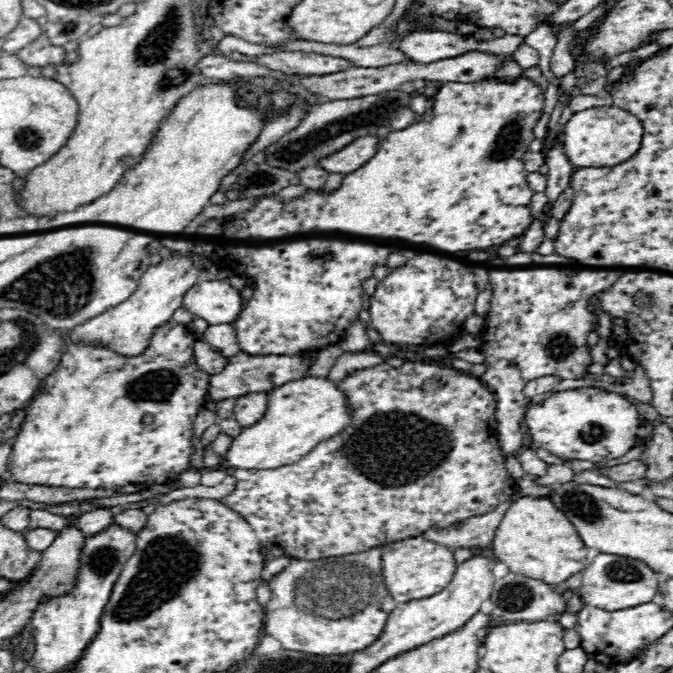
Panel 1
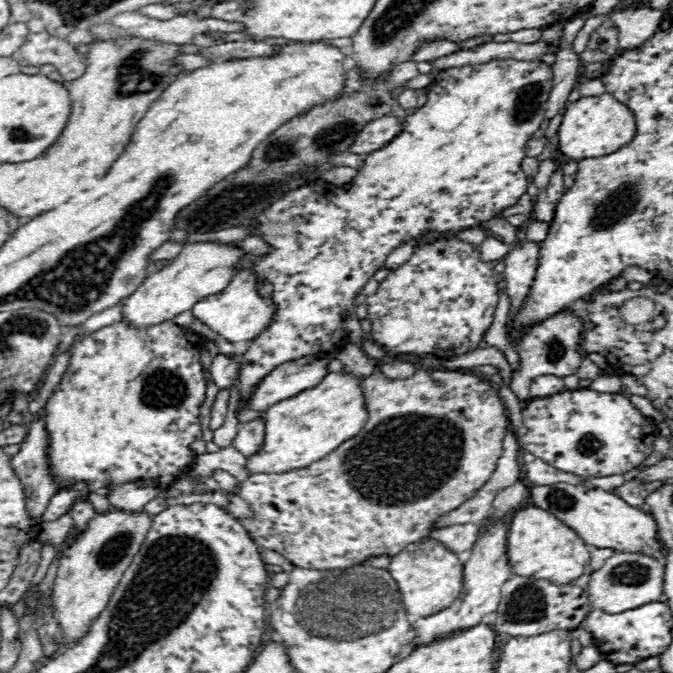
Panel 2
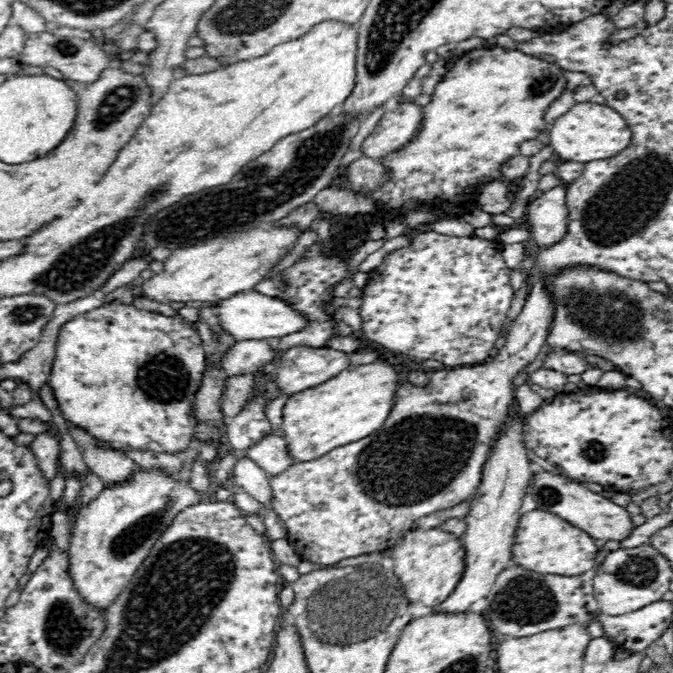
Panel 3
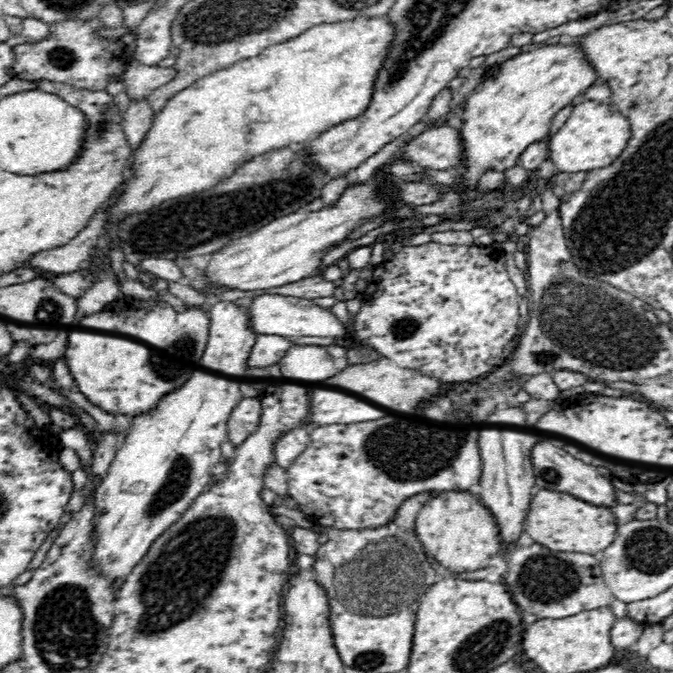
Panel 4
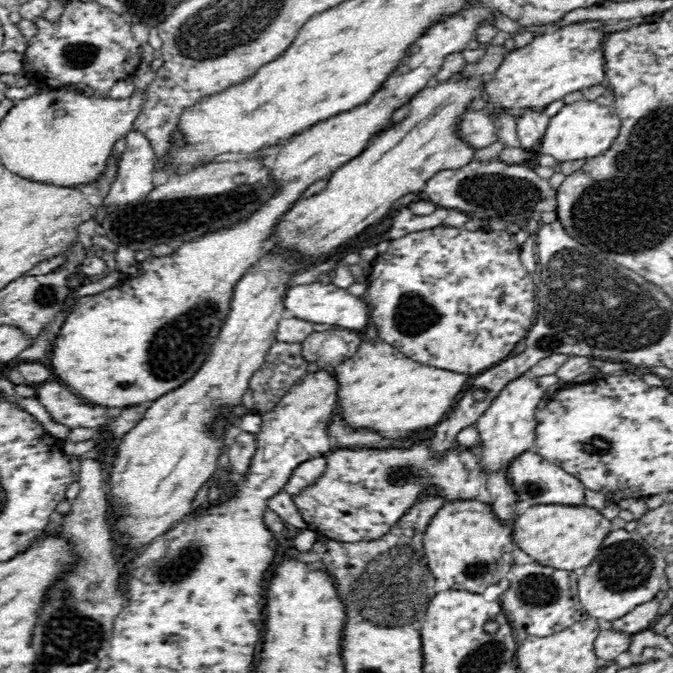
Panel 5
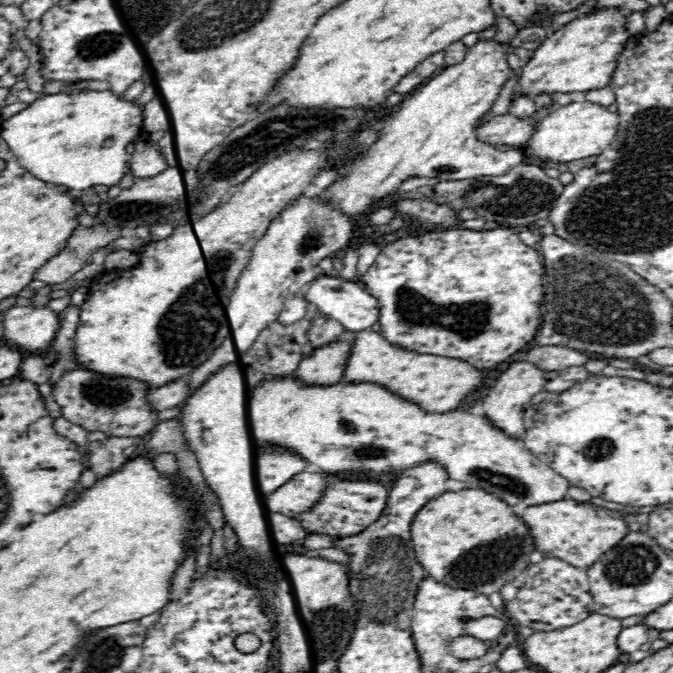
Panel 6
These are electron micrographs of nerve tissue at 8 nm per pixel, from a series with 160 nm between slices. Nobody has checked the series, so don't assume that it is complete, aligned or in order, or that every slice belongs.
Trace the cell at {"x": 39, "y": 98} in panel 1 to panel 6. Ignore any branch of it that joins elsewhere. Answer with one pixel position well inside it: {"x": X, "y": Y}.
{"x": 79, "y": 140}

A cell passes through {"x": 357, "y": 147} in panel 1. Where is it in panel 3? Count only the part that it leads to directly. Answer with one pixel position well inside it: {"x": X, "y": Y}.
{"x": 403, "y": 122}

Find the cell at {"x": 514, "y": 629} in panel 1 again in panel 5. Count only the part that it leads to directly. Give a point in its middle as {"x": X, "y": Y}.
{"x": 561, "y": 662}

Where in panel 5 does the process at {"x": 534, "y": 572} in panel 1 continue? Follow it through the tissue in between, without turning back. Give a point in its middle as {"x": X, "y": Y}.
{"x": 565, "y": 538}

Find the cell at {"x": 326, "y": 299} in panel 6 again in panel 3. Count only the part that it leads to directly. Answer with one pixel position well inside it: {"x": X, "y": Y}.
{"x": 252, "y": 316}

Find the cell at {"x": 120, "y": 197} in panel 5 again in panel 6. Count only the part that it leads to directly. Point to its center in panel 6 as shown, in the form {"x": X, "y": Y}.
{"x": 147, "y": 163}

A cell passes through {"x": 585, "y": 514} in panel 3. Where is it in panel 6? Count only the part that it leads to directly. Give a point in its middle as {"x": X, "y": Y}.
{"x": 352, "y": 430}

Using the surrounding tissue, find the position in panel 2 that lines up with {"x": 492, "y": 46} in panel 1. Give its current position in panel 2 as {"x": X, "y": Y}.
{"x": 487, "y": 38}

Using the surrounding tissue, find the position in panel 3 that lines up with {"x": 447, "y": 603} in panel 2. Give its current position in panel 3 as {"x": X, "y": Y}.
{"x": 433, "y": 600}

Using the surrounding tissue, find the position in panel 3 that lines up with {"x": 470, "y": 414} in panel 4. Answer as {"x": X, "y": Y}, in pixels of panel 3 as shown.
{"x": 478, "y": 400}

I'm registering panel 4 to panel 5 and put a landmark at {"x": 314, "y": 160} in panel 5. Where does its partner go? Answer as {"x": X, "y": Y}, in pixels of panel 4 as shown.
{"x": 320, "y": 168}

